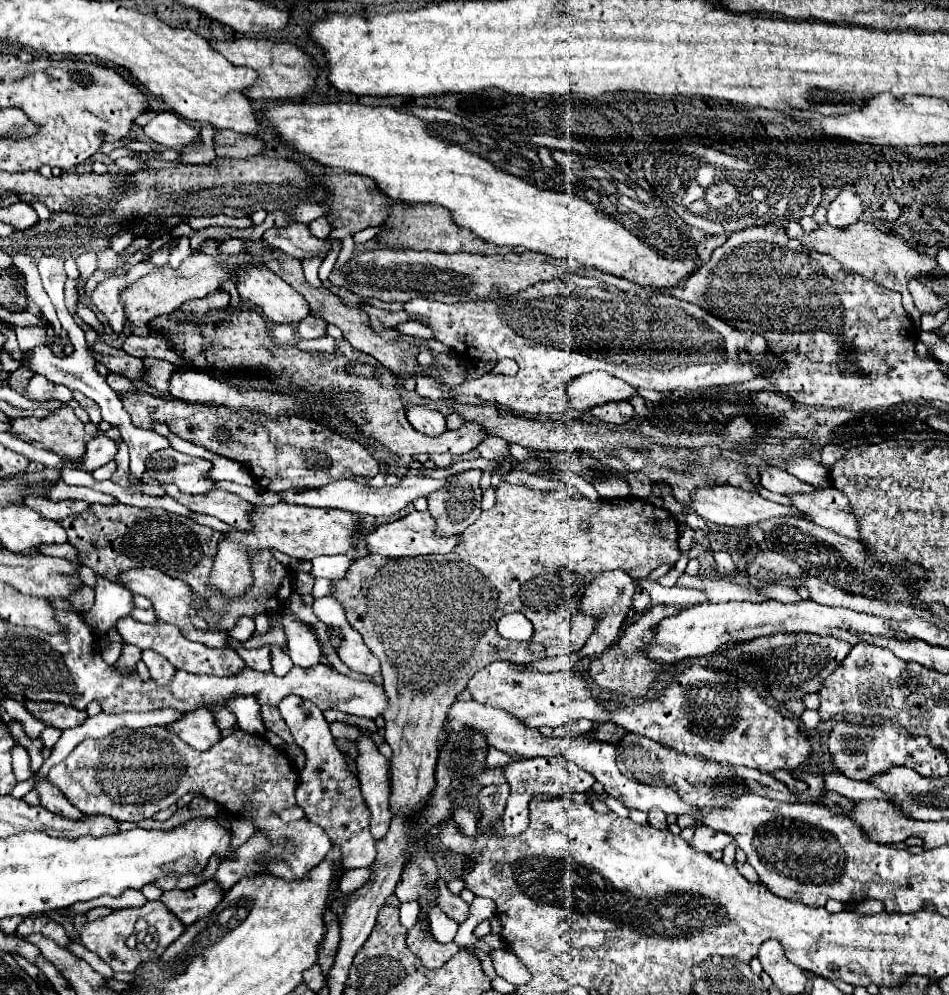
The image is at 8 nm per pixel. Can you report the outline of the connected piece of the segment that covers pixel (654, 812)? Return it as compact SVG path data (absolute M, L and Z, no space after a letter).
M650 809L648 811L648 823L656 829L666 829L668 823L666 823L666 813L660 813L660 809Z

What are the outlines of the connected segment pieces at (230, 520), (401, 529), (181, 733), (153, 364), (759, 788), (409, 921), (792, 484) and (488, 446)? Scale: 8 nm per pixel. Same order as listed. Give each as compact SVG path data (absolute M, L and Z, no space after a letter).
M168 485L166 491L178 503L190 507L192 511L204 513L204 515L214 515L232 527L246 529L252 523L252 509L254 509L252 503L240 499L234 493L226 493L226 491L216 489L216 491L210 491L204 495L190 495L190 493L182 493L174 485Z
M412 511L410 515L396 519L392 523L378 525L364 535L364 545L370 555L382 557L408 557L408 555L430 555L430 553L450 553L456 547L458 535L454 537L436 537L436 523L428 511Z
M196 709L186 713L180 721L166 725L170 733L176 733L184 743L198 751L208 751L222 739L222 731L208 709Z
M152 357L144 359L144 377L150 383L150 387L154 387L158 393L166 393L170 389L172 373L178 373L176 365Z
M740 766L736 767L736 775L746 779L750 793L764 795L768 799L778 799L778 801L796 801L796 793L792 793L782 781L774 779L768 773L760 773L760 771Z
M406 901L400 905L400 919L402 919L402 925L406 929L412 929L416 919L418 919L418 913L420 913L420 905L416 905L416 901Z
M759 469L760 485L772 493L780 493L780 495L794 495L794 489L800 489L800 493L812 493L816 491L816 487L802 483L800 479L786 475L782 469Z
M488 437L480 443L480 447L476 449L480 453L480 457L490 459L490 461L500 461L504 457L510 455L510 445L508 441L504 441L502 437Z

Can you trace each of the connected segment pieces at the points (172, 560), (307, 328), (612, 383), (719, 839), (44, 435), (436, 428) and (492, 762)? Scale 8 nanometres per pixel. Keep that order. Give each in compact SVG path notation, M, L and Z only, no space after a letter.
M94 503L86 511L74 517L64 517L58 523L66 529L68 541L78 551L78 559L82 561L82 565L90 567L96 575L106 577L108 581L116 583L122 571L128 571L134 567L156 567L170 577L178 577L186 581L200 595L204 591L208 593L208 573L212 569L220 537L224 537L222 531L214 531L210 527L198 525L190 517L182 517L182 515L176 515L164 509L140 509L140 507L130 507L122 503L116 503L116 505Z
M308 315L306 323L300 323L296 327L296 333L300 339L318 339L318 337L326 335L326 327L328 327L328 323L324 319Z
M604 371L580 375L568 383L568 405L576 411L590 411L608 401L626 401L632 395L634 389L630 385Z
M700 823L694 829L694 837L688 841L688 845L692 845L696 851L704 851L704 853L722 851L728 843L732 843L732 837L728 837L728 833L708 829L706 825Z
M70 407L56 409L56 413L46 419L12 419L10 431L28 443L40 443L44 449L70 459L80 459L86 449L84 423L74 415L74 409Z
M410 407L406 416L410 424L419 432L428 436L436 436L448 430L445 417L438 411L428 407Z
M488 749L488 757L486 757L486 763L488 763L488 767L498 767L498 765L508 765L508 763L512 763L514 759L512 757L508 757L506 753L502 753L502 751L498 751L498 749Z

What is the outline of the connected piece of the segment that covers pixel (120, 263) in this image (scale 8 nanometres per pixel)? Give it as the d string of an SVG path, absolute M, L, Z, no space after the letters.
M112 247L100 249L100 253L98 253L98 269L100 269L100 271L120 269L120 267L124 267L124 265L130 261L130 257L132 257L132 255L116 253Z

